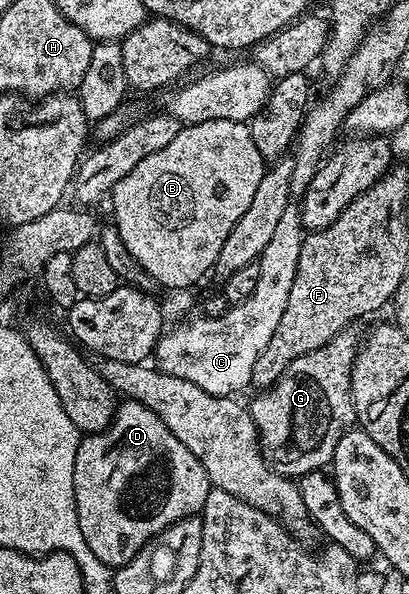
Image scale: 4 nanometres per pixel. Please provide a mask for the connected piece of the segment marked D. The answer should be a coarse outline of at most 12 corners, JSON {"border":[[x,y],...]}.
{"border":[[153,409],[73,461],[81,533],[123,567],[213,488]]}

